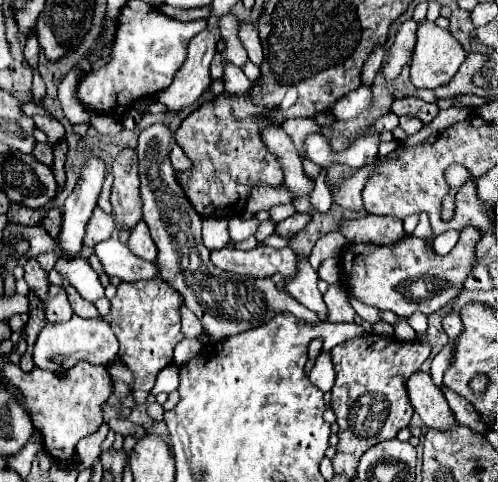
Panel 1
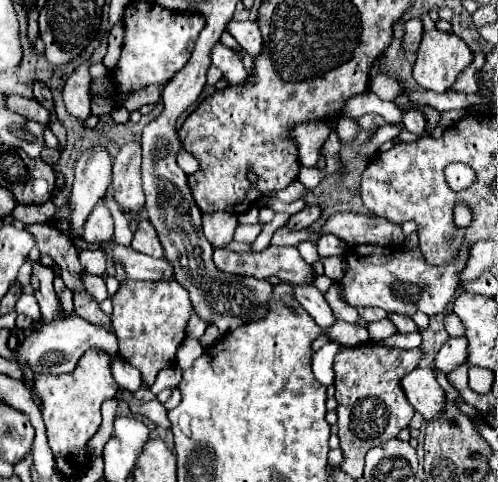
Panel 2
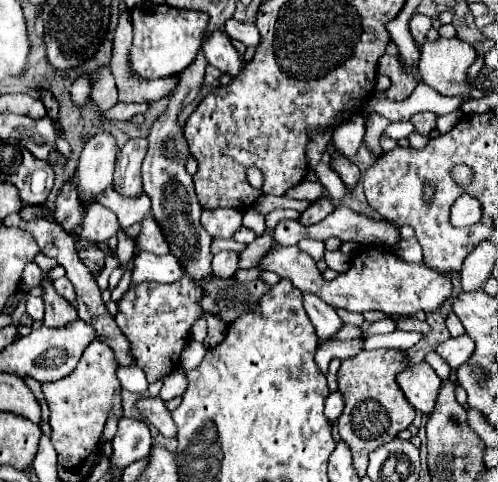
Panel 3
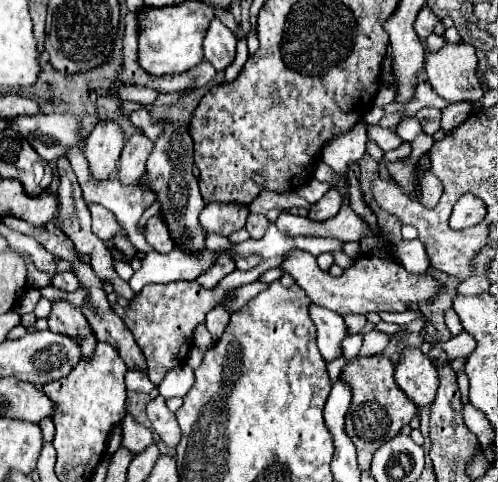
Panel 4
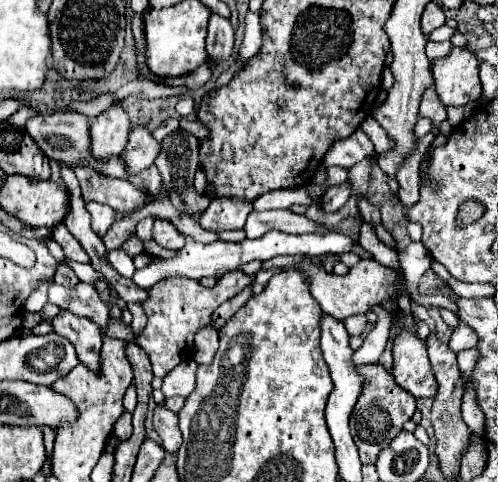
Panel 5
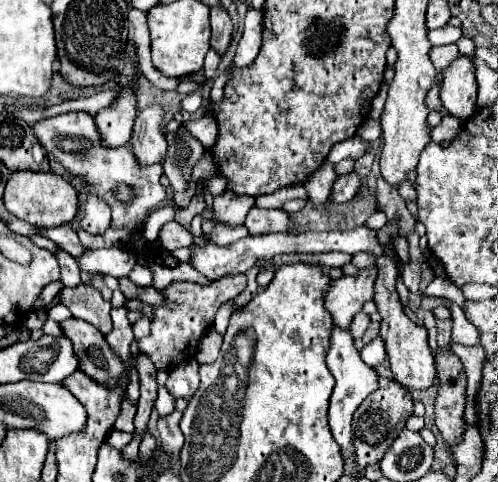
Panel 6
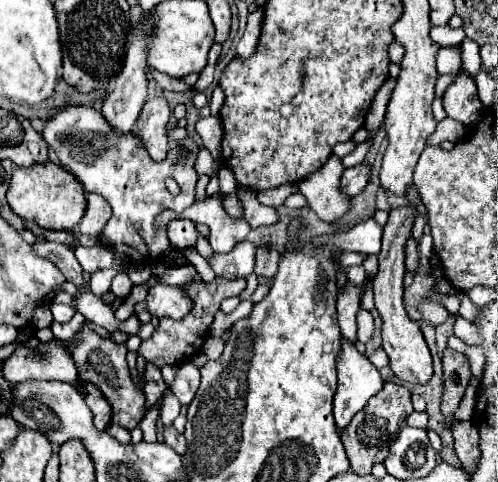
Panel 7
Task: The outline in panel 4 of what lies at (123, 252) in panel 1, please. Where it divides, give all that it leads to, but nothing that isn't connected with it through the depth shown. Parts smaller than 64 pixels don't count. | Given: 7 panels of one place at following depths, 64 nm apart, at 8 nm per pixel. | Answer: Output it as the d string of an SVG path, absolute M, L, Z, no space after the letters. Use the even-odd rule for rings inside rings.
M172 250L168 254L148 252L142 258L140 270L135 271L129 280L130 287L136 293L140 292L146 284L156 282L176 282L176 280L196 280L202 272L206 272L214 260L222 252L202 252L198 256L186 254L182 250Z

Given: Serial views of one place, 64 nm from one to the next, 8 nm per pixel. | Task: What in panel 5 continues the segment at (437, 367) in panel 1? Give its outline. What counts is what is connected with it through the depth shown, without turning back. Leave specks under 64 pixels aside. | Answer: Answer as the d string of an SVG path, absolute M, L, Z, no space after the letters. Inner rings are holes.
M460 322L460 326L452 332L448 346L450 346L452 352L458 354L458 352L462 352L462 350L474 348L476 342L478 342L478 336L476 336L468 326L464 326L464 322Z

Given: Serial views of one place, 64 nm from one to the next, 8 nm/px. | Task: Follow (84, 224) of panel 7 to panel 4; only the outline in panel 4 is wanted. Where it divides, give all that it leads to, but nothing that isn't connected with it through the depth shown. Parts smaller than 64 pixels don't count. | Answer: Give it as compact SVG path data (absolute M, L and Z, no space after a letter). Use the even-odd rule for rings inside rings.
M88 204L88 210L90 210L90 214L92 214L92 232L94 232L100 240L108 242L108 240L112 240L116 234L122 234L123 237L127 237L126 232L122 232L120 224L116 222L116 216L114 216L108 208L104 208L104 206L100 206L100 204Z

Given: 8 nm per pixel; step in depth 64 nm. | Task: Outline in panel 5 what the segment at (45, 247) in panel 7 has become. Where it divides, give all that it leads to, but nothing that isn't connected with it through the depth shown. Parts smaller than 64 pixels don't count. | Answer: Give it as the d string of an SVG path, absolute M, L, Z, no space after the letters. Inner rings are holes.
M60 264L58 270L56 270L56 276L54 276L54 282L56 282L56 284L62 284L62 286L76 286L80 280L78 280L78 276L74 274L72 268L68 268L66 264Z

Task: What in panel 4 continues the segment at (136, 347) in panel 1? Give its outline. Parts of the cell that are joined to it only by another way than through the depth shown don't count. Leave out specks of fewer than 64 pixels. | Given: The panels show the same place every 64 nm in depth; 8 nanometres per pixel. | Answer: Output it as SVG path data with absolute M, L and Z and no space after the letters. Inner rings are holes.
M278 256L278 258L262 260L256 268L252 268L248 272L234 270L232 274L222 278L220 284L212 290L202 288L194 280L178 280L178 282L170 282L170 284L148 284L146 288L142 288L130 300L130 306L126 308L122 320L130 328L130 332L134 334L134 340L146 358L150 382L156 382L156 384L162 382L162 378L168 370L184 364L184 360L192 348L194 328L200 322L204 322L206 314L224 298L224 292L238 288L238 286L244 286L244 284L250 284L250 282L256 282L262 276L262 272L276 268L280 262L282 260Z

